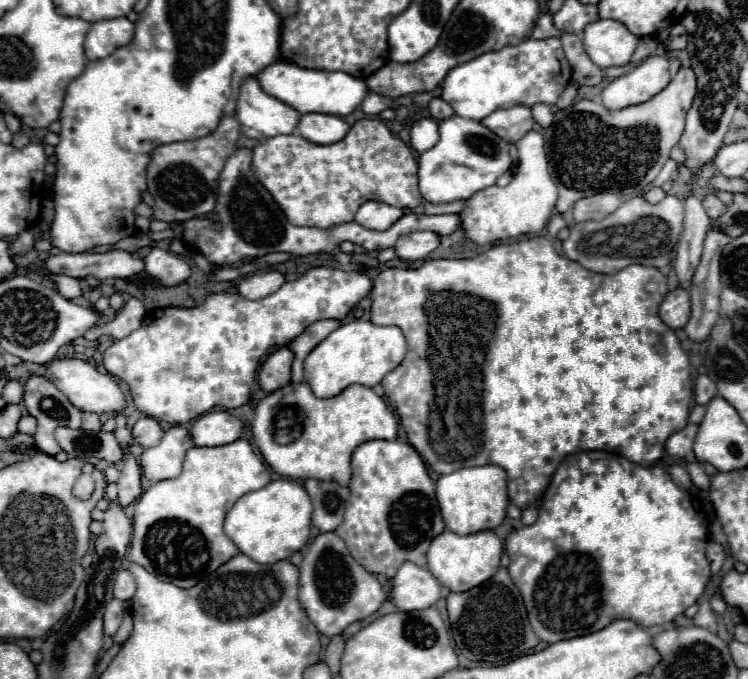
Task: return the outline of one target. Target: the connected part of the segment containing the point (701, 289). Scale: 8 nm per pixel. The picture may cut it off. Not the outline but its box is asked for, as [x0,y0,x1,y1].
[685,231,731,341]

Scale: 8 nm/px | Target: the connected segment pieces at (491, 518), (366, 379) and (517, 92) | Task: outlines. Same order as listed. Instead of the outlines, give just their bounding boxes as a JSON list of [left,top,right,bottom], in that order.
[[437,465,507,535],[305,319,407,397],[441,37,571,121]]

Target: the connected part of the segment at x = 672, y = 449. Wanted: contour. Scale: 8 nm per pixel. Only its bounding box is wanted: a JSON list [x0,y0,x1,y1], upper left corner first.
[665,423,699,461]

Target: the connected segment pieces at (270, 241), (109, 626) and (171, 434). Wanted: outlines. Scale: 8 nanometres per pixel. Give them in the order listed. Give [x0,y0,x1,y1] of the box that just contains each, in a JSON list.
[[183,149,461,265],[105,599,123,635],[141,425,193,481]]

